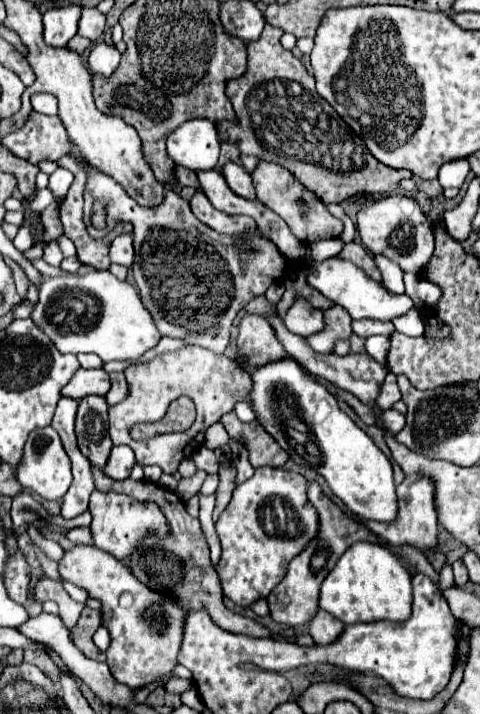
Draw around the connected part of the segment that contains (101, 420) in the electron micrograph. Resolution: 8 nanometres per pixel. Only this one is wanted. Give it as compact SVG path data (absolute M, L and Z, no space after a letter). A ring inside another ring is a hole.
M84 397L76 415L76 435L80 451L98 469L104 469L112 451L108 435L108 405L104 397Z

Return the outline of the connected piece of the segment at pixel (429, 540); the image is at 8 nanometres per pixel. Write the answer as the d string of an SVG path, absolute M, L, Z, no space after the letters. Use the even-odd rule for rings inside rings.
M406 475L406 479L398 485L396 493L398 493L398 515L396 515L396 519L394 519L392 523L366 521L366 519L358 519L358 521L362 521L372 533L376 533L378 537L382 537L384 541L388 541L388 543L392 543L392 545L396 545L396 547L400 547L400 545L404 545L404 543L414 545L414 547L418 547L420 551L434 547L434 545L436 545L436 535L438 535L438 529L436 529L438 513L436 513L436 493L434 493L434 483L432 483L432 479L430 479L428 475Z

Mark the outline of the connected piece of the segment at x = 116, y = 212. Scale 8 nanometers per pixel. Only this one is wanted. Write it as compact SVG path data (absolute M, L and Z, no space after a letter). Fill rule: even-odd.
M84 165L84 171L88 175L83 207L83 220L86 223L86 229L92 235L92 239L101 239L119 221L130 221L134 225L134 249L136 249L136 259L132 265L134 281L140 289L142 303L146 305L146 309L150 309L150 315L154 317L158 331L166 337L182 339L188 345L198 345L198 347L204 347L208 351L214 351L218 355L224 355L226 347L230 345L230 329L232 329L232 321L238 315L238 311L244 309L244 305L248 301L252 301L254 297L264 295L272 283L282 281L288 271L296 269L296 263L288 261L278 251L278 247L270 241L262 241L260 237L248 237L248 241L254 249L254 253L248 255L242 249L238 249L234 245L234 241L230 241L230 237L218 237L218 233L214 233L210 227L202 225L194 217L194 213L190 213L190 205L180 195L176 195L172 189L166 191L162 205L142 207L134 199L130 199L128 193L112 177L100 173L94 167L86 167L86 165ZM94 201L102 201L106 205L106 211L108 211L107 226L102 231L92 229L92 223L90 223L90 213L92 213Z

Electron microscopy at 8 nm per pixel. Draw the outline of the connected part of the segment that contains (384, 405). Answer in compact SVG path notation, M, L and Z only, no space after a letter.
M388 373L386 381L380 387L380 395L376 397L376 405L380 409L392 409L396 401L400 401L400 389L396 385L396 375Z

